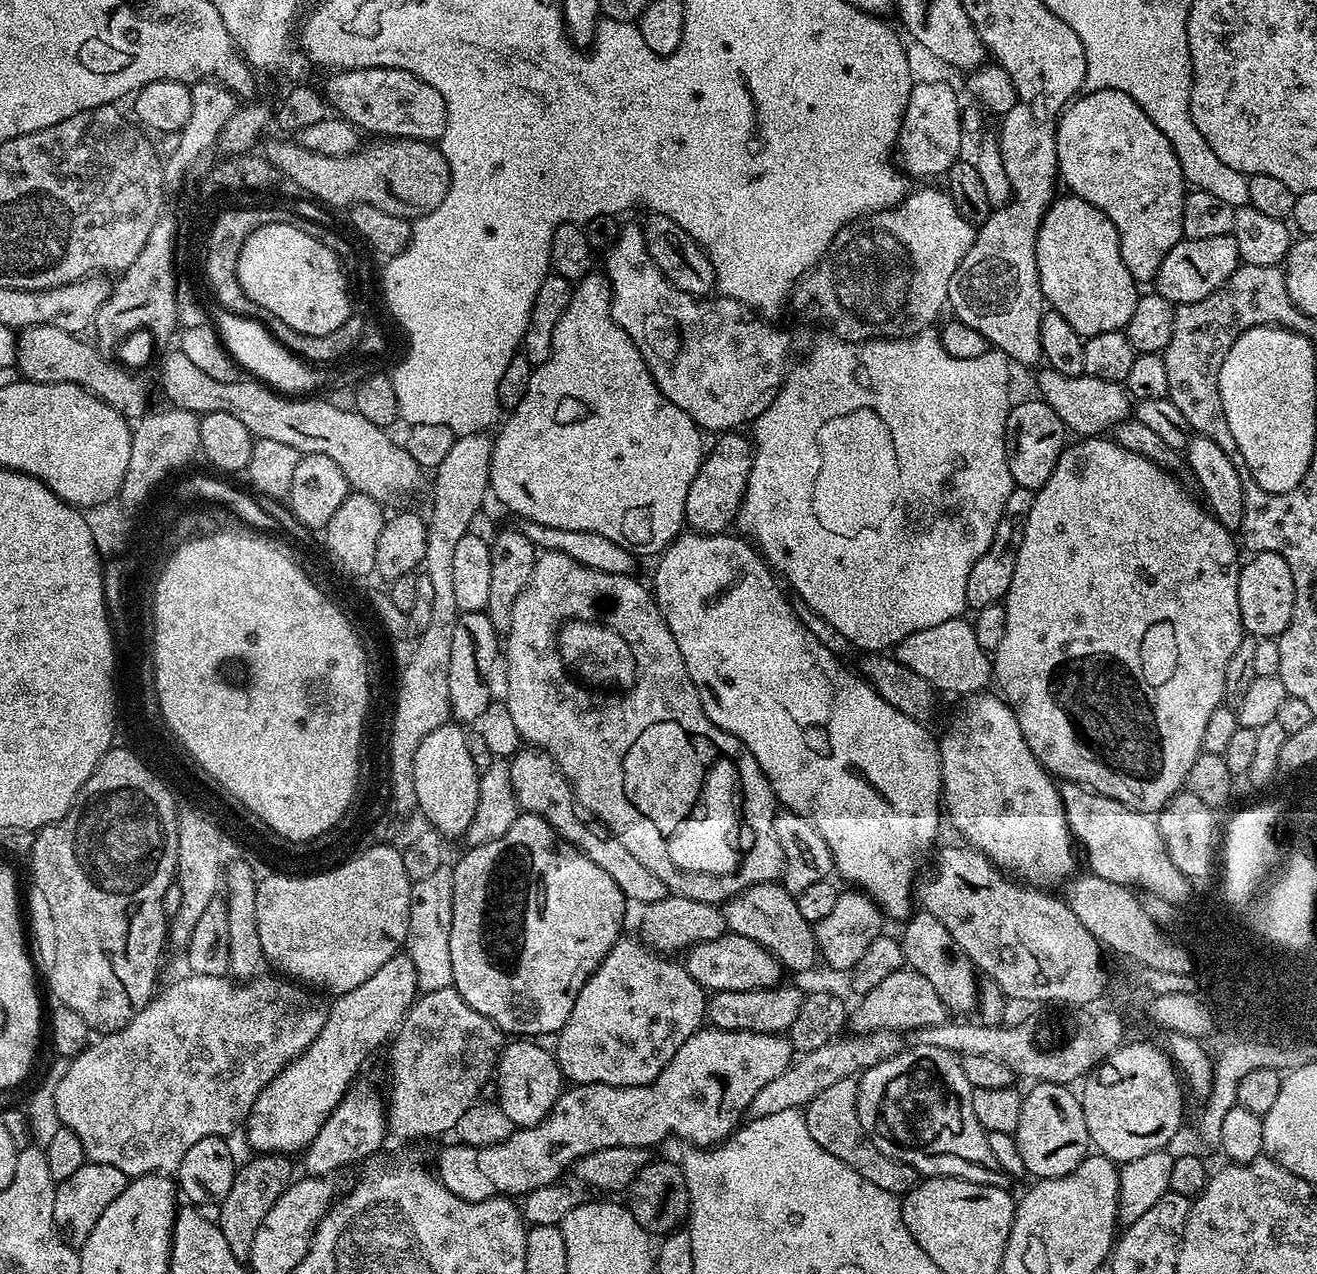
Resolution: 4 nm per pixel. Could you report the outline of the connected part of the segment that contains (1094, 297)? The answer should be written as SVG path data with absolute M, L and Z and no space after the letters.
M1071 194L1062 196L1048 205L1036 239L1036 264L1040 268L1040 289L1045 301L1051 311L1062 314L1062 318L1066 318L1066 322L1070 322L1070 326L1085 338L1127 329L1138 299L1138 282L1130 270L1126 270L1126 262L1122 262L1118 230L1114 222L1110 222L1110 218L1090 202Z

